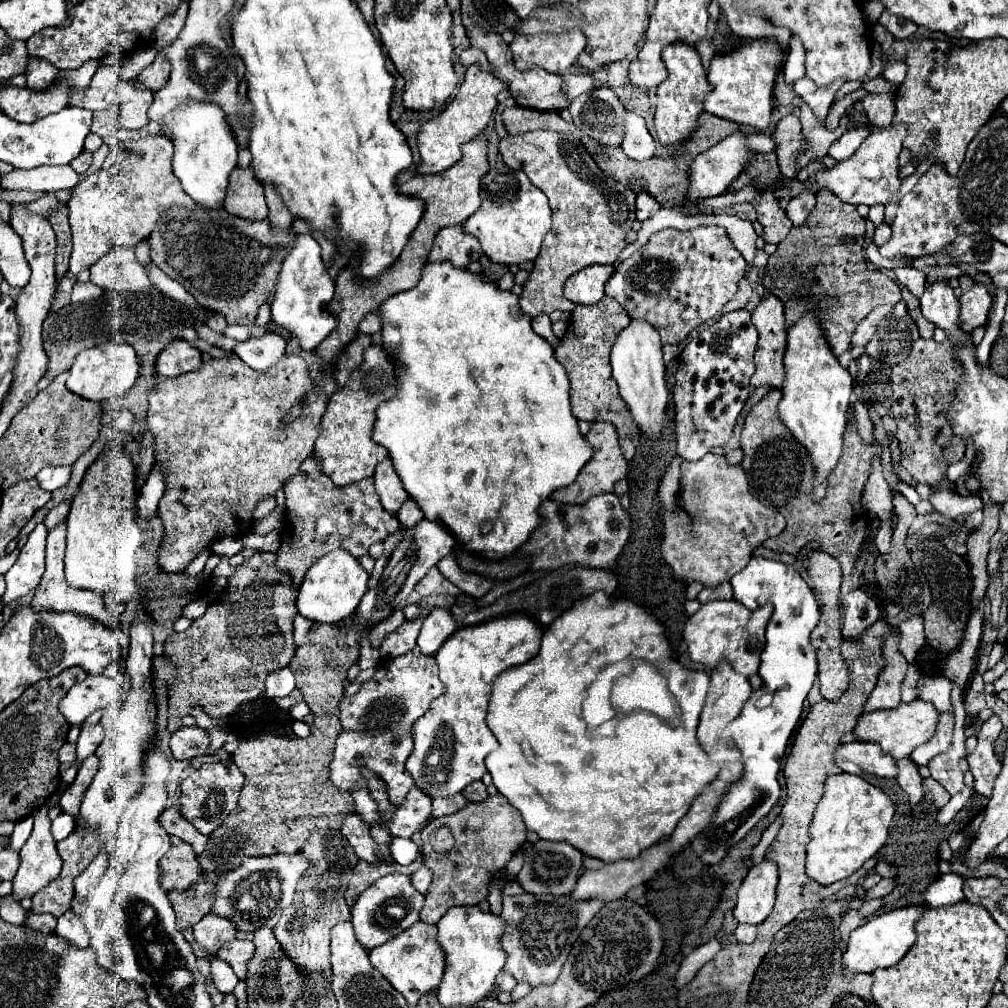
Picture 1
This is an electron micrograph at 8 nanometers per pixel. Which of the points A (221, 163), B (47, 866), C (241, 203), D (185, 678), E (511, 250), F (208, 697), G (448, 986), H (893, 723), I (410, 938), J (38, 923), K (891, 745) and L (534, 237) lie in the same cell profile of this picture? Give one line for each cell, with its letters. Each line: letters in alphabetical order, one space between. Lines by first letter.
A
B
C
D F
E L
G
H K
I
J

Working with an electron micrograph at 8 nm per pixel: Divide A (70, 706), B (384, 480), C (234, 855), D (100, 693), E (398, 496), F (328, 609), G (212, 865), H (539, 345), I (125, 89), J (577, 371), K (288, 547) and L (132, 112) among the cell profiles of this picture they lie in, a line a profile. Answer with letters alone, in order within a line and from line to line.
A D
B E
C G
F
H
I L
J
K

